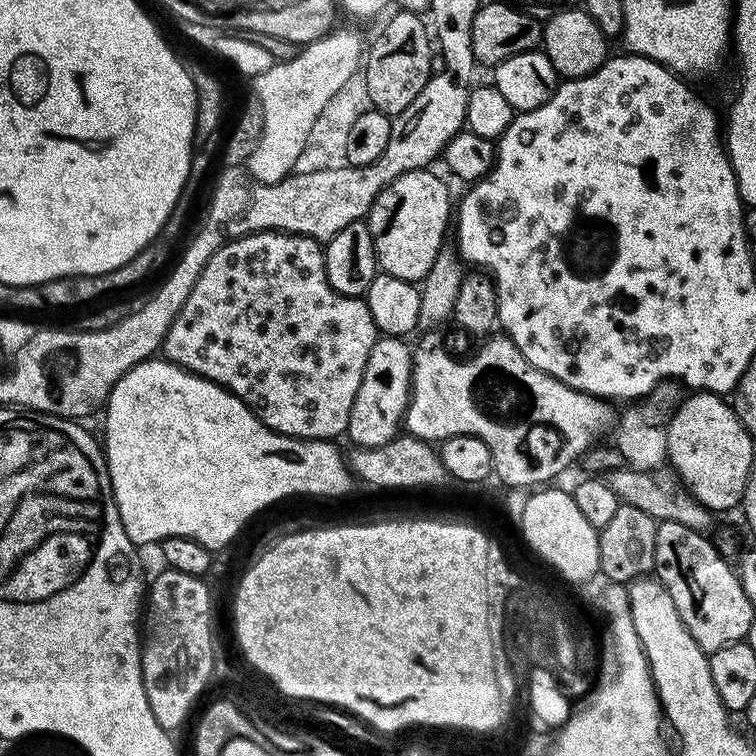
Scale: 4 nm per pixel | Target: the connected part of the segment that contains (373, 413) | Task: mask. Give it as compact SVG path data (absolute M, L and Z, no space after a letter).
M381 335L379 339L377 339L376 345L374 346L374 350L370 350L370 359L366 361L366 374L362 374L362 386L358 386L358 398L354 398L354 410L350 410L350 422L348 423L348 430L346 433L347 439L352 439L353 441L351 442L355 447L357 448L373 448L374 446L382 446L386 442L390 442L393 438L396 437L396 435L401 431L402 428L402 421L404 419L404 413L407 412L408 410L408 398L409 396L412 395L412 354L413 354L413 349L411 347L408 348L406 345L404 345L405 341L401 339L401 337L398 336L390 336L390 335Z

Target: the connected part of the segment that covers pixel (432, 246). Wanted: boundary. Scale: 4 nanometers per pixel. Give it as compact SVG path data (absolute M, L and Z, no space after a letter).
M419 168L402 174L374 198L372 209L368 211L366 221L373 236L374 254L377 269L383 275L393 276L409 282L423 282L430 273L431 266L438 258L438 250L445 247L444 235L449 235L450 221L454 216L454 196L448 193L448 184L440 176L435 176L428 168Z

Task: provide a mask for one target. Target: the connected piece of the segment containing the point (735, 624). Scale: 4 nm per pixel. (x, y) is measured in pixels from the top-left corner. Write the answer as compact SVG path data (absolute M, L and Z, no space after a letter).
M678 522L657 523L654 569L655 579L670 594L678 618L682 618L686 630L690 630L690 638L706 653L744 640L754 618L754 609L742 590L737 569L728 565L731 563L708 538L705 533L690 530Z

